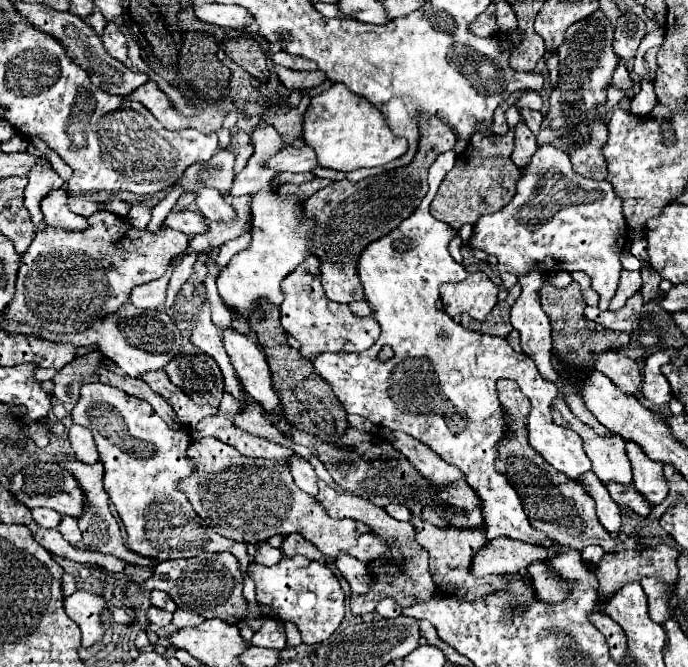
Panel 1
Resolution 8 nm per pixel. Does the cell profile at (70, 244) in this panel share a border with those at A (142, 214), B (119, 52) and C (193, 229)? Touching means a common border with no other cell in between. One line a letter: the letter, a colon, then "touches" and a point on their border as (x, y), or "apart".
A: touches (132, 225)
B: apart
C: touches (176, 230)

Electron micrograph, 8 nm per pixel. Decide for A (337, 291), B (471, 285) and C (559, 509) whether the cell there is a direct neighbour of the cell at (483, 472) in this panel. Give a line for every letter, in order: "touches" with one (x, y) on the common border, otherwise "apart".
A: touches (399, 225)
B: touches (442, 300)
C: touches (525, 427)

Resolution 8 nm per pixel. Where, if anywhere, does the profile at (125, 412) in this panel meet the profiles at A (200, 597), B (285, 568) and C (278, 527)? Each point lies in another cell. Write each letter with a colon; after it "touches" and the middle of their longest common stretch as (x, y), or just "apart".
A: touches (239, 570)
B: touches (252, 581)
C: touches (192, 506)

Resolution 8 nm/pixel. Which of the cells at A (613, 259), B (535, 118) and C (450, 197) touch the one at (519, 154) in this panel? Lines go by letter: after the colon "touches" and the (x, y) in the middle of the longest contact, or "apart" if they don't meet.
A: touches (530, 158)
B: touches (528, 127)
C: touches (512, 150)

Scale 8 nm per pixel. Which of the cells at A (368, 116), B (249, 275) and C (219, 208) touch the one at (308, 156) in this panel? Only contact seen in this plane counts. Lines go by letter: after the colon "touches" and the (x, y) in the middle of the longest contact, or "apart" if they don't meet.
A: touches (314, 152)
B: touches (268, 158)
C: apart

